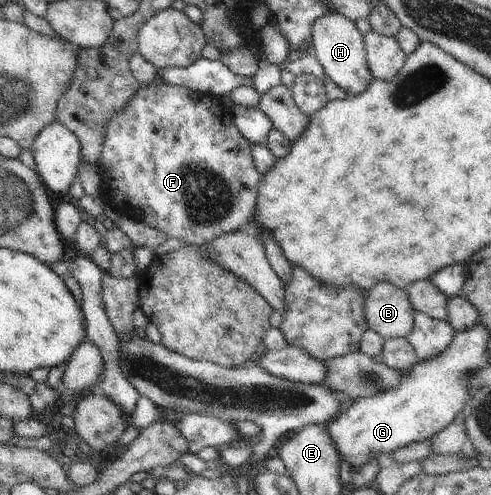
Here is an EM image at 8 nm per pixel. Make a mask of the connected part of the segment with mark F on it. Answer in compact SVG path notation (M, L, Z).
M156 81L144 88L140 88L134 97L124 105L122 111L118 111L104 132L104 145L102 153L98 157L100 166L101 190L100 200L114 209L119 216L132 218L136 221L146 222L150 227L162 231L167 238L184 239L188 244L201 245L210 243L222 235L235 233L241 229L245 229L254 221L254 211L256 211L256 200L258 197L258 181L261 179L261 173L254 165L252 159L252 144L242 137L242 133L238 131L234 125L233 112L230 111L223 103L216 102L216 98L212 95L204 95L186 87L178 87L178 85L170 85L162 81Z

